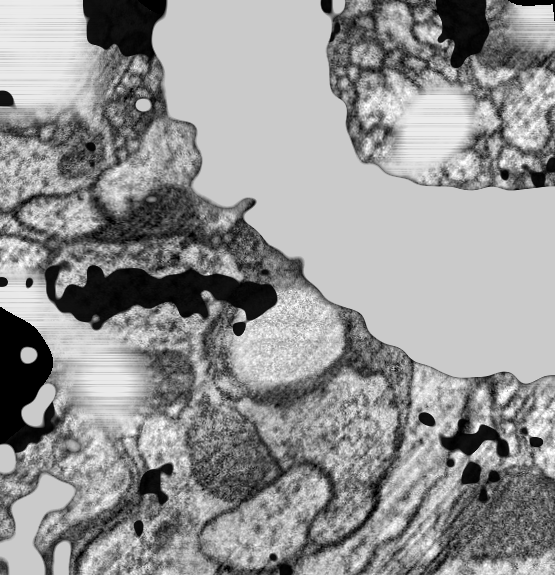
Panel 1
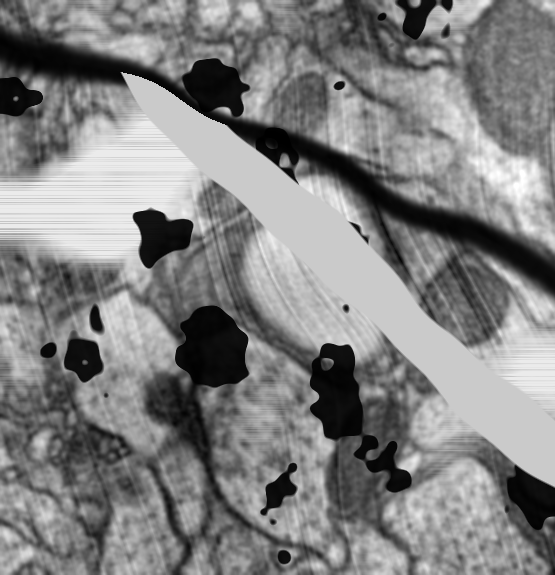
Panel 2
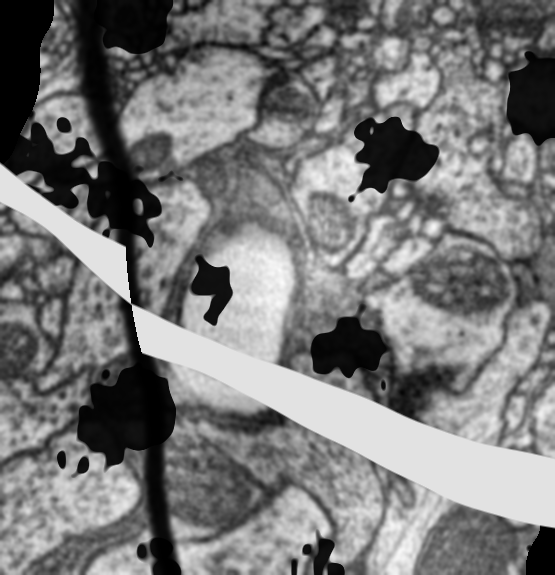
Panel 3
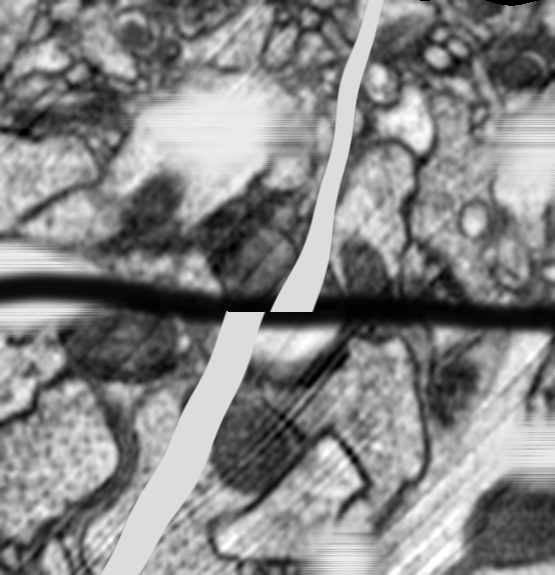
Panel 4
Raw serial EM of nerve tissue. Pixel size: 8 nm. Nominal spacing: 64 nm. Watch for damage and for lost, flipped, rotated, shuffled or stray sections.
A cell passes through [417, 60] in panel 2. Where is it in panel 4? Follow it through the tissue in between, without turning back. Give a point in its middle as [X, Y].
[539, 407]

